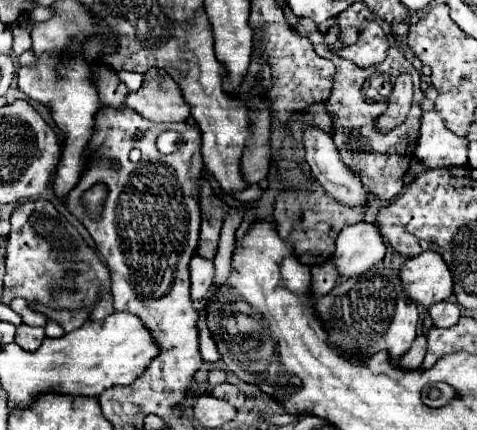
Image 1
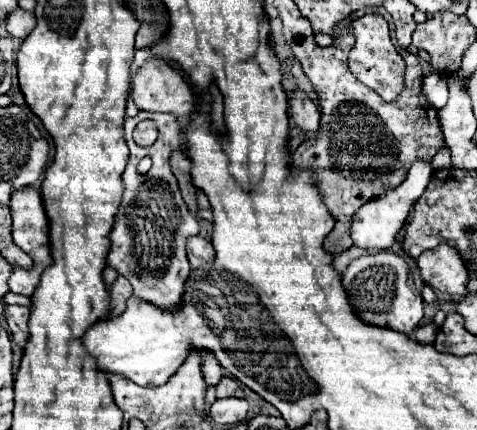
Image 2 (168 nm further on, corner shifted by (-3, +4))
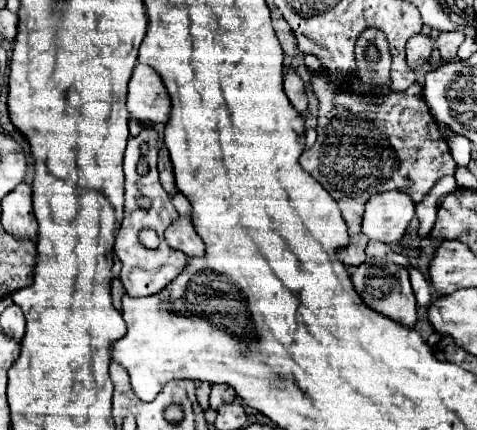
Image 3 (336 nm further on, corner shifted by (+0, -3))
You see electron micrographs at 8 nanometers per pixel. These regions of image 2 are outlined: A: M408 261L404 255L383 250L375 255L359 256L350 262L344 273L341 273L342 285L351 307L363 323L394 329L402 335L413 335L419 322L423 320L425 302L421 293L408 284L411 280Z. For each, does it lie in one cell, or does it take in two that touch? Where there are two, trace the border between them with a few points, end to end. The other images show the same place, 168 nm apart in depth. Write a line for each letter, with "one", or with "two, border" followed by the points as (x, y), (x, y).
A: one

